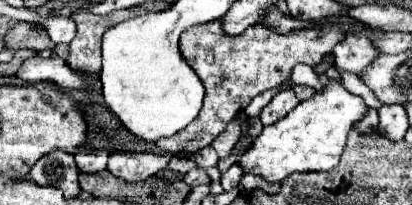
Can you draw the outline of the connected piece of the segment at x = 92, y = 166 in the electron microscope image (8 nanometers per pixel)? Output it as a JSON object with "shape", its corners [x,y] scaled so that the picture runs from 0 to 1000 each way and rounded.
{"shape":[[[214,737],[214,746],[184,746],[180,756],[184,805],[194,824],[194,844],[243,844],[257,824],[257,785],[262,785],[262,737]]]}

